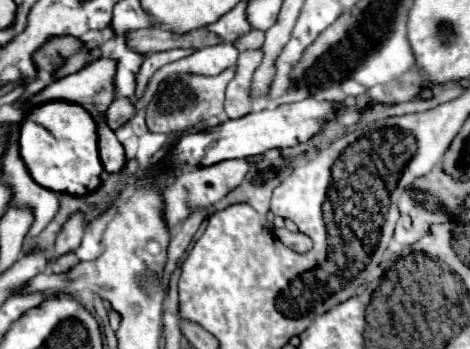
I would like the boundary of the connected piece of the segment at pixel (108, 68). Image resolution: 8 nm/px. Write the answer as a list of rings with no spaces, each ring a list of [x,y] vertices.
[[[96,60],[84,70],[66,76],[50,86],[46,86],[30,104],[40,104],[48,100],[66,100],[84,106],[86,110],[96,108],[102,116],[106,116],[106,108],[114,100],[114,62],[112,60]]]

